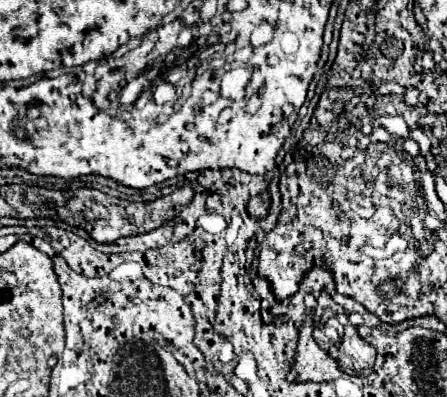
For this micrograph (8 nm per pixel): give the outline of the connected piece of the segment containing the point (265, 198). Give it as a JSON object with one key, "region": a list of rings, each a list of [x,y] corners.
{"region":[[[264,191],[264,193],[260,193],[258,197],[252,197],[252,199],[250,199],[250,203],[248,203],[248,211],[250,211],[250,215],[254,215],[254,217],[260,219],[260,217],[266,215],[268,205],[270,205],[270,195]]]}

